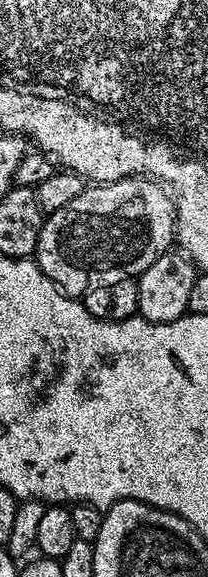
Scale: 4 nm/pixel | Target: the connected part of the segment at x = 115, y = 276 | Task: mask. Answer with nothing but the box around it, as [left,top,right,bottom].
[36,177,176,299]

